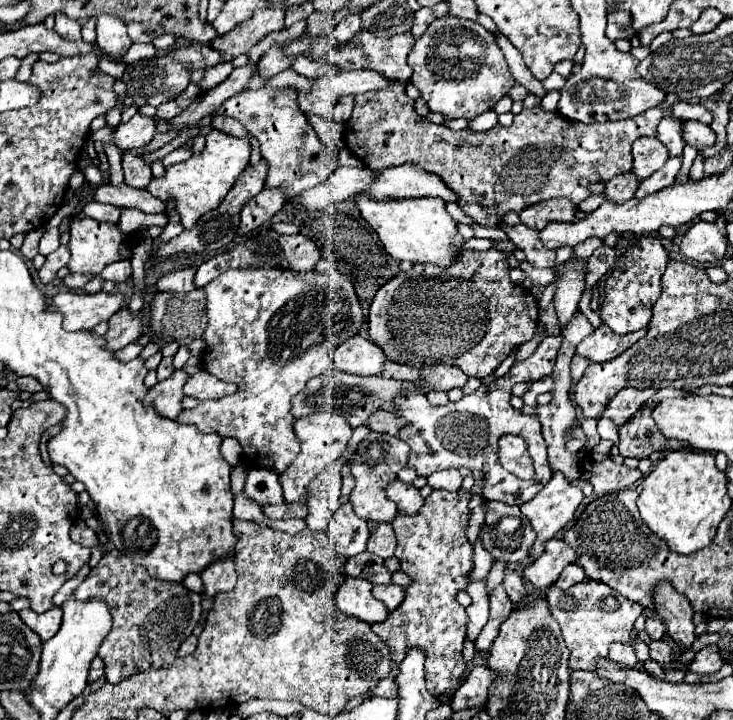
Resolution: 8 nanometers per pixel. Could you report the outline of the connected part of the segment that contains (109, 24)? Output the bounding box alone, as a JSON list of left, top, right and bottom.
[97,16,133,62]

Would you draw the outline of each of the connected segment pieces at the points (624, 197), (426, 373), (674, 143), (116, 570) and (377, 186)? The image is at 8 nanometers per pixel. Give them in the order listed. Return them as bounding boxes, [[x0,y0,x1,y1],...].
[[605,172,639,204],[419,364,467,394],[657,116,683,156],[75,550,201,682],[367,164,457,202]]

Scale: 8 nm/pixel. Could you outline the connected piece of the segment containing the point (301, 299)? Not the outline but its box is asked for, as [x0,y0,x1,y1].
[177,268,363,474]

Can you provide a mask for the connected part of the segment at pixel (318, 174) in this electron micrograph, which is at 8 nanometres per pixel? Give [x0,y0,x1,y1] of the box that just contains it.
[215,88,337,202]

